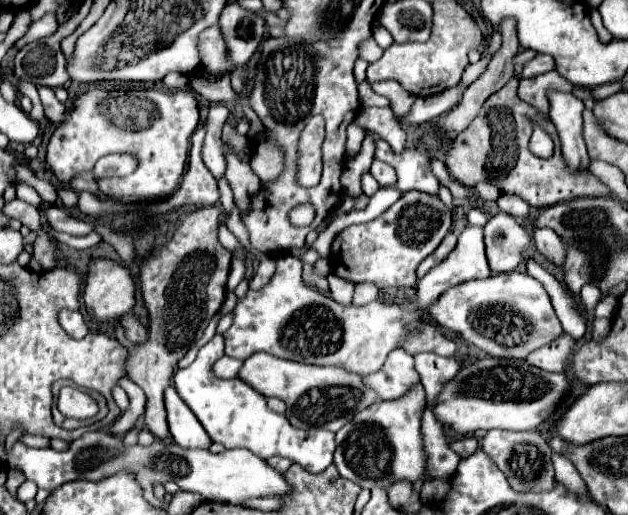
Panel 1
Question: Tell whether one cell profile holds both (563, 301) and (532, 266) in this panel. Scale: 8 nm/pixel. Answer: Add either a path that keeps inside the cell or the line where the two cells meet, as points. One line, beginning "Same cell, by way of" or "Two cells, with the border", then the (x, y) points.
Same cell, by way of (557, 296)

